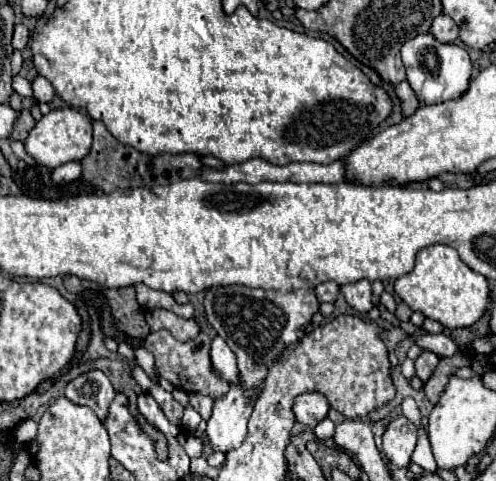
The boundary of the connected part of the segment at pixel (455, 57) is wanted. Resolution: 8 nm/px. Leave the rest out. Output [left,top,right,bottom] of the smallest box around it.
[401,33,471,105]

